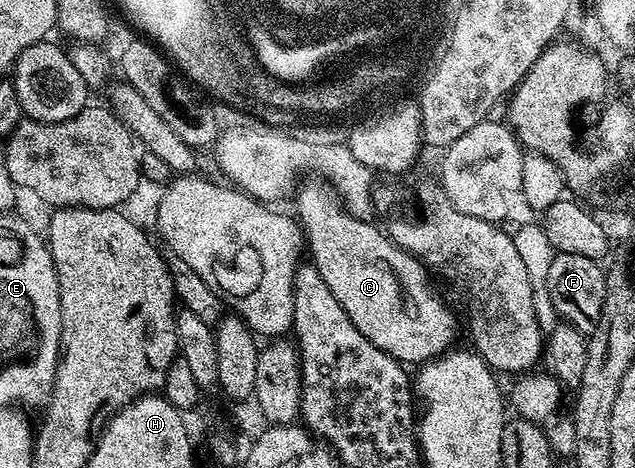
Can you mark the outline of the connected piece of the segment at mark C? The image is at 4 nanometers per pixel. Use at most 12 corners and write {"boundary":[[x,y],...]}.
{"boundary":[[326,181],[294,195],[310,261],[404,364],[456,345],[427,267]]}

